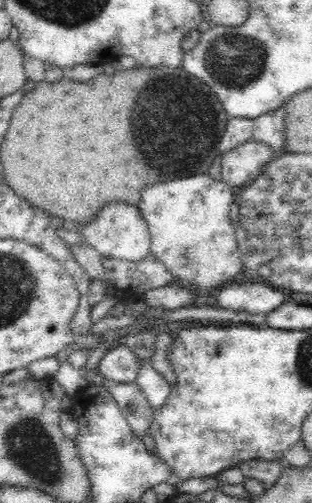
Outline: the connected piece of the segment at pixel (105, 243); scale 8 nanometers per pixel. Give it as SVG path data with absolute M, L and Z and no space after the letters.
M115 202L105 205L88 223L81 225L79 233L102 257L142 261L150 253L150 236L147 223L137 206Z

